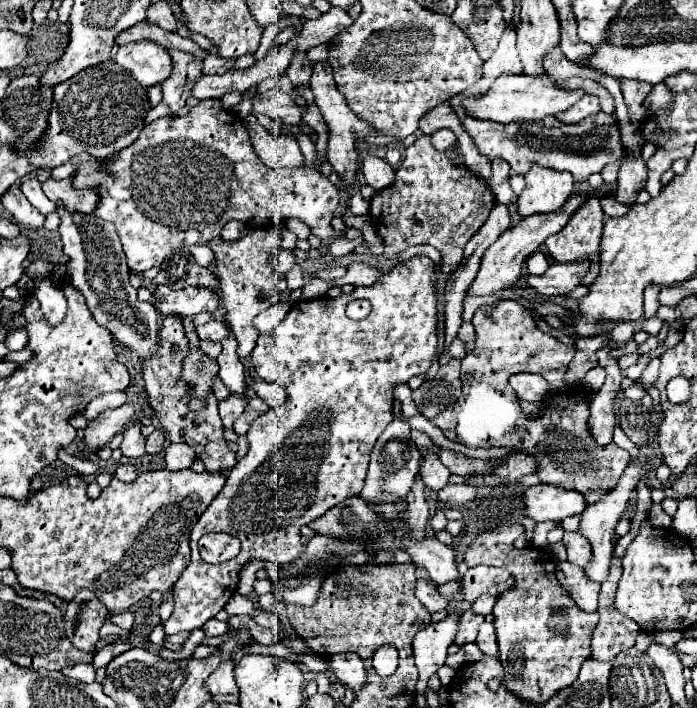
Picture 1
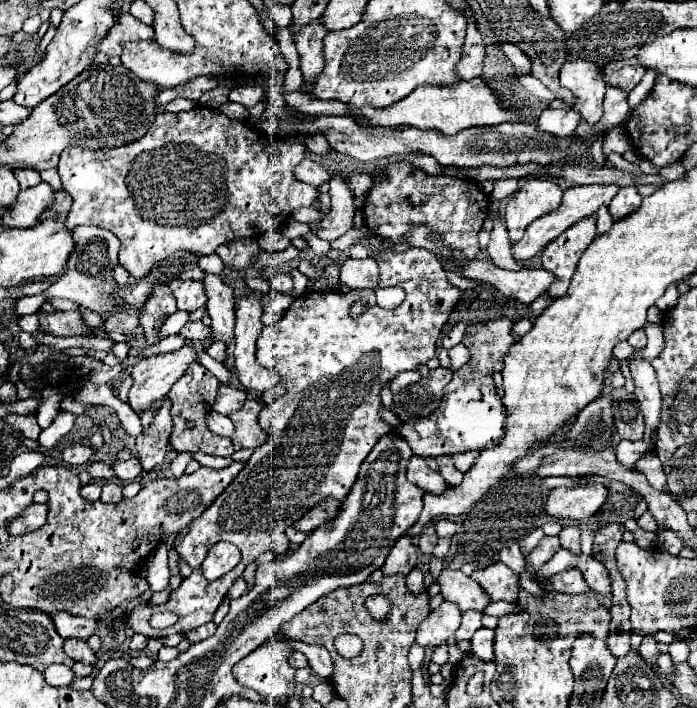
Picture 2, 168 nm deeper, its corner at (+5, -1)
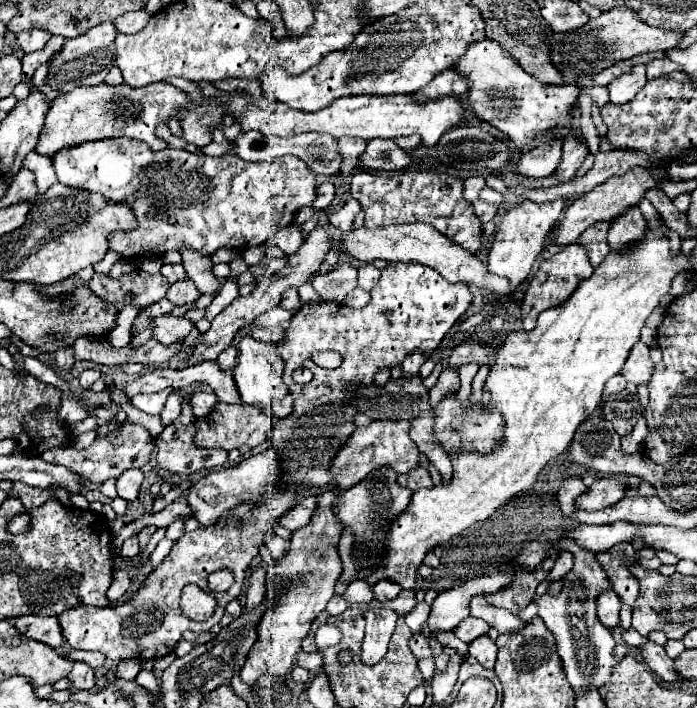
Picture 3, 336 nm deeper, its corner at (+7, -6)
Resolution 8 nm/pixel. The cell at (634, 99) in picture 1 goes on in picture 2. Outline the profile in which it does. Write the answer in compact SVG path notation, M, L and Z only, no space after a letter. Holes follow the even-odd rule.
M633 59L611 61L611 63L603 65L603 69L605 69L607 85L619 87L625 91L631 91L645 73L645 69L641 69L641 65L637 65L637 61L633 61Z

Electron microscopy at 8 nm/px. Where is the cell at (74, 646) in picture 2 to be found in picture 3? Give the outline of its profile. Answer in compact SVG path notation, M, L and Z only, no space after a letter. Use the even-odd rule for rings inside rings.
M75 662L71 674L69 674L69 682L73 684L75 690L93 690L95 686L95 676L93 676L93 668L89 664L83 662Z

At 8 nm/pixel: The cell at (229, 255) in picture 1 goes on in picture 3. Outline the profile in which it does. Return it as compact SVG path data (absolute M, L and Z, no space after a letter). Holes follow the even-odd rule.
M245 336L239 344L239 364L233 368L235 384L241 394L243 404L251 406L271 406L273 400L285 398L289 394L287 386L283 384L283 360L279 358L279 352L275 346L265 342L255 342L251 336Z

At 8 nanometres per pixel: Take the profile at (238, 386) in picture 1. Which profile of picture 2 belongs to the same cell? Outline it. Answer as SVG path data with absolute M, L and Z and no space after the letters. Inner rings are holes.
M207 275L205 281L205 293L207 293L207 313L211 317L211 329L217 341L231 345L235 335L235 299L233 299L233 289L227 287L221 277L217 275Z

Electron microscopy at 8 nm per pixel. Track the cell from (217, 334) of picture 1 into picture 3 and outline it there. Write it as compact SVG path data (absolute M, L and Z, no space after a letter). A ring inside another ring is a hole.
M163 314L149 320L149 328L153 330L153 340L171 346L175 340L183 340L189 336L193 324L187 318L175 318L173 314Z

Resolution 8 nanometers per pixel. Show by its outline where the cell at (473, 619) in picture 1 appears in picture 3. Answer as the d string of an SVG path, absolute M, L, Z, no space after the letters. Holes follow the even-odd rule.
M473 616L465 618L463 622L459 622L459 624L455 626L455 630L453 630L453 634L455 634L459 640L467 642L467 644L473 642L475 638L487 634L487 632L489 632L487 622L483 622L481 618L473 618Z

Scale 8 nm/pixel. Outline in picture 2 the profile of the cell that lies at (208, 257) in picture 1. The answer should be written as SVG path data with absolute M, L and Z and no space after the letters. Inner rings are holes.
M213 253L213 255L203 255L203 257L199 257L199 269L205 271L205 273L215 273L215 275L219 275L223 267L225 267L223 261L221 261L215 253Z

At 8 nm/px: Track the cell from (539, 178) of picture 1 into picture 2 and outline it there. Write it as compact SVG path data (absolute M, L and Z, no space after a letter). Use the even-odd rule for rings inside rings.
M529 177L527 181L523 181L521 189L505 203L505 223L509 231L509 241L519 241L531 221L557 209L561 197L563 189L549 179Z

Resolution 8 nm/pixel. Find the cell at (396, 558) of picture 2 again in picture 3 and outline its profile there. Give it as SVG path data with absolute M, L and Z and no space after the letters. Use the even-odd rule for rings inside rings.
M387 580L377 582L377 584L373 586L373 598L375 598L377 602L393 600L399 592L401 592L401 586L395 586L395 582L387 582Z

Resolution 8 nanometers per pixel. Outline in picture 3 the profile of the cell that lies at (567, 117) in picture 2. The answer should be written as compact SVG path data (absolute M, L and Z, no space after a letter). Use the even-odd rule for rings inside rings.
M547 140L539 148L521 156L517 164L517 174L525 178L547 178L551 176L561 162L561 142Z

